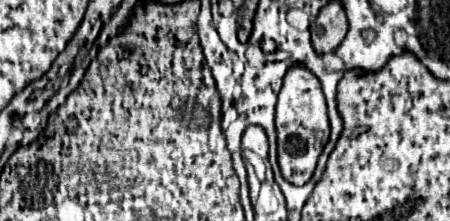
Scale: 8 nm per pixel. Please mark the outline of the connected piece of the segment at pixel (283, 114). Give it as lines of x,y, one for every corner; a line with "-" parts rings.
302,64
292,66
284,76
284,84
276,104
276,132
278,132
278,164
282,176
296,186
306,184
316,168
324,144
328,142
330,124
320,80

